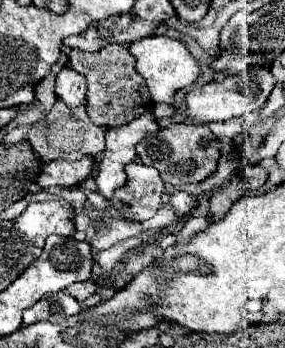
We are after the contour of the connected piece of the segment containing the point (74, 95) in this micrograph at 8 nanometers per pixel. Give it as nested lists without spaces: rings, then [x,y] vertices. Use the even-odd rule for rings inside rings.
[[[63,67],[55,81],[55,93],[59,99],[63,99],[69,107],[77,107],[85,103],[85,91],[87,83],[81,73],[77,73],[71,67]]]

